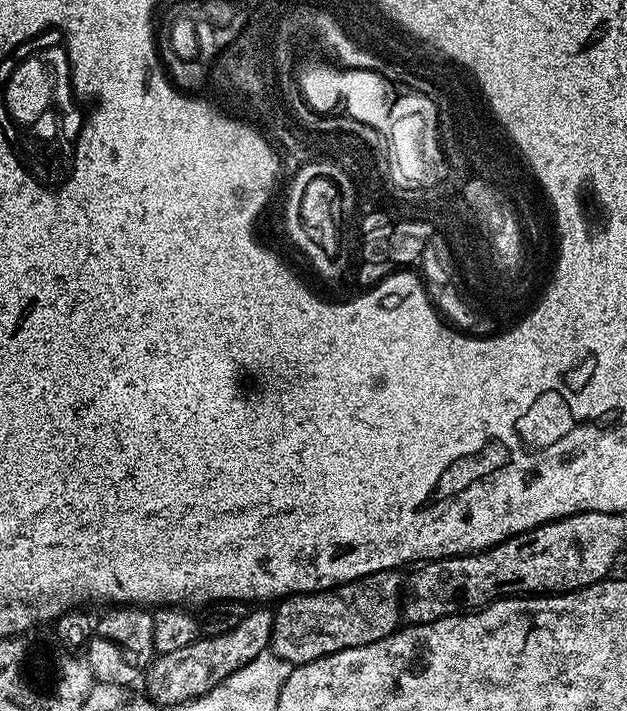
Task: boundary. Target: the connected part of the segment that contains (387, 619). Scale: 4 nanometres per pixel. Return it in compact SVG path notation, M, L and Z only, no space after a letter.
M396 570L375 572L326 592L284 597L274 608L271 652L295 666L386 638L402 624L402 593L406 580L400 575Z

